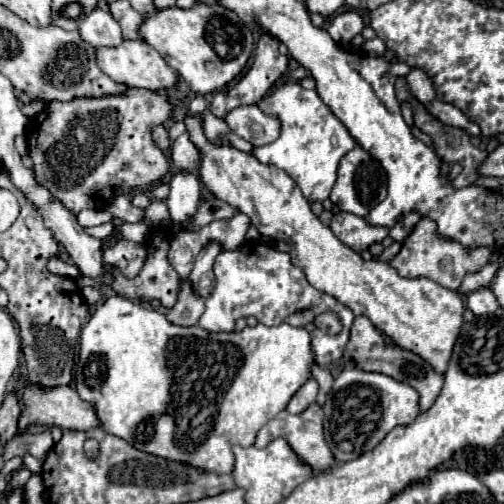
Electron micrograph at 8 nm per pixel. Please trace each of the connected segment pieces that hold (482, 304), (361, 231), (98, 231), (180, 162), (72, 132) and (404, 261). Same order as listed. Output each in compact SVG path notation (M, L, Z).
M488 287L472 291L466 297L466 305L474 315L486 315L486 313L494 313L498 309L498 301Z
M336 213L330 225L332 233L356 253L362 253L374 243L380 243L388 235L386 227L366 225L366 221L352 213Z
M106 223L106 225L98 225L98 227L92 227L92 229L86 229L86 233L94 235L96 239L108 239L112 233L114 233L114 225L112 223Z
M182 133L174 143L172 143L172 163L178 171L194 171L198 167L198 149L192 145L188 133Z
M128 89L128 93L122 97L48 103L44 111L34 115L26 127L28 151L34 163L32 171L36 183L48 187L52 199L60 201L74 215L78 215L82 209L106 209L118 195L158 185L170 173L170 163L166 155L154 145L150 133L154 127L162 125L170 117L170 109L172 107L166 95L148 89Z
M422 217L414 231L404 239L400 253L390 261L390 265L402 275L402 277L410 277L410 279L418 279L418 277L426 277L432 281L438 281L442 287L456 291L462 283L462 279L466 277L466 273L476 273L480 271L492 257L492 249L488 247L474 247L474 249L466 249L464 245L460 245L458 241L446 239L438 233L436 223L428 217Z

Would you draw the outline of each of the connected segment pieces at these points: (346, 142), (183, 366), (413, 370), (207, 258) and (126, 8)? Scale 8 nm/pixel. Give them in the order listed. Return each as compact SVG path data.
M298 83L276 85L258 101L258 107L266 115L280 119L280 137L274 143L254 147L252 155L260 163L284 169L296 181L308 203L322 203L328 199L336 181L338 161L356 147L356 141L350 137L346 127L332 115L316 91L306 91Z
M110 297L110 299L102 301L96 307L90 321L82 329L80 357L78 357L78 365L76 365L76 373L74 373L74 383L76 383L76 391L78 391L80 399L94 405L102 431L128 441L138 451L144 451L144 453L150 453L150 455L156 455L156 457L164 457L168 461L178 461L178 463L184 463L184 465L192 465L192 467L200 469L200 471L206 471L206 473L218 473L220 475L220 473L232 473L232 469L234 469L232 445L236 445L236 443L238 445L252 445L258 429L262 425L266 425L270 419L274 419L280 411L286 409L290 397L310 377L310 363L312 363L310 333L306 329L292 327L288 323L280 323L276 327L264 327L264 325L258 323L256 327L244 327L242 331L210 333L210 331L204 331L198 325L194 325L194 327L172 325L172 323L166 321L166 317L162 313L158 313L154 309L148 309L140 303L132 303L124 297Z
M356 317L356 321L352 323L350 341L348 341L346 349L344 349L344 357L352 359L356 363L356 367L362 369L362 371L382 373L382 375L388 375L388 377L392 377L396 381L412 385L418 391L418 395L420 395L420 409L422 411L430 409L432 403L436 401L438 393L442 391L442 383L444 383L442 375L434 373L434 369L422 357L418 357L416 353L386 341L384 335L366 317Z
M210 241L208 245L202 247L202 251L198 253L196 257L196 263L194 263L194 269L190 273L190 281L192 281L192 287L198 295L202 297L208 297L212 285L214 285L214 273L212 273L212 263L216 259L216 255L222 251L220 243L218 241Z
M128 1L110 3L110 13L120 23L124 39L138 39L138 25L144 17L138 11L134 11Z

